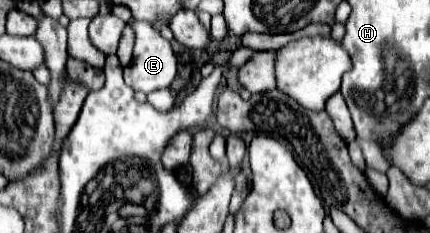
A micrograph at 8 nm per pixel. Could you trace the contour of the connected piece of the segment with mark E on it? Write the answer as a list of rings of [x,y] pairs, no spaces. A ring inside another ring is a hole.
[[[130,18],[128,24],[132,26],[134,30],[134,36],[136,36],[136,44],[134,44],[134,54],[132,54],[132,62],[124,68],[124,82],[134,88],[136,92],[154,92],[154,90],[160,90],[160,88],[168,88],[170,82],[174,80],[176,76],[176,56],[172,52],[172,46],[168,40],[164,40],[160,36],[160,32],[156,28],[152,28],[150,22],[144,22],[144,20],[134,20]]]

